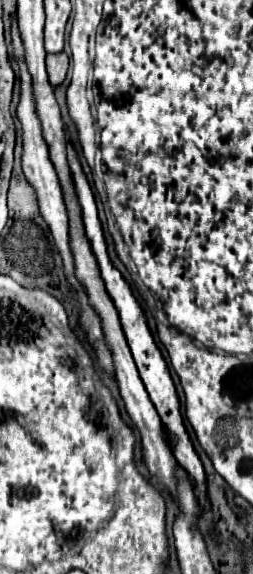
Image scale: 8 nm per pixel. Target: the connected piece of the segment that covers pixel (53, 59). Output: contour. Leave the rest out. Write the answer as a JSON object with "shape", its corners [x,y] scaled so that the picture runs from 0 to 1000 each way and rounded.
{"shape":[[[253,91],[237,94],[190,94],[182,98],[182,122],[198,132],[198,146],[221,153],[253,143],[261,125],[269,125],[269,98]]]}

